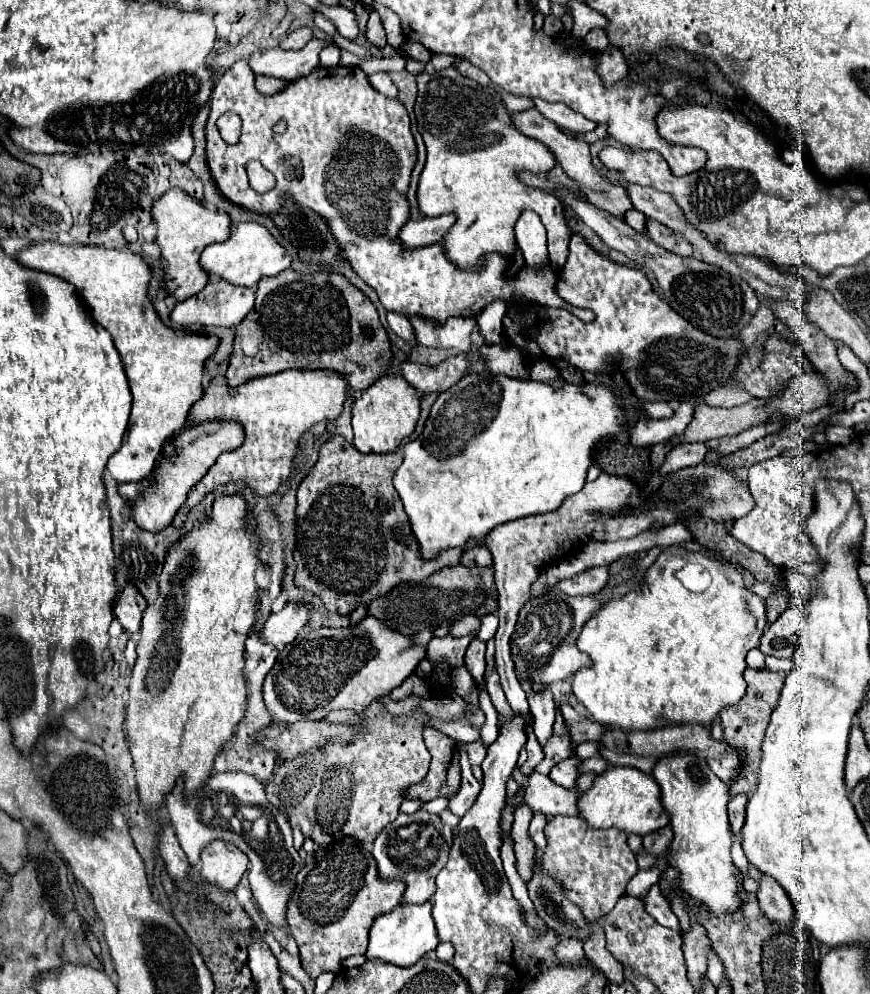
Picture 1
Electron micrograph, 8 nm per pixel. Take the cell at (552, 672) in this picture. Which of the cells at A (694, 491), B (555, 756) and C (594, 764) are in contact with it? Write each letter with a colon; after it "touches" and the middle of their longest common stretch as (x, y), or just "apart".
A: touches (511, 637)
B: apart
C: apart

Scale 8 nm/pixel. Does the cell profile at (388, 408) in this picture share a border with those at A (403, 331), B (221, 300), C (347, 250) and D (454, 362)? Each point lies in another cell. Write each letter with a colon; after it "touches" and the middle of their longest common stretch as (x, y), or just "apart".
A: apart
B: apart
C: apart
D: touches (409, 384)

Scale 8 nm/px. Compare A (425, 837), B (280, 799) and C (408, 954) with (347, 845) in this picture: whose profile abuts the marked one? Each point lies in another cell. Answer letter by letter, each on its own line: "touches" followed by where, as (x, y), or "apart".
A: touches (387, 879)
B: touches (344, 836)
C: touches (372, 924)

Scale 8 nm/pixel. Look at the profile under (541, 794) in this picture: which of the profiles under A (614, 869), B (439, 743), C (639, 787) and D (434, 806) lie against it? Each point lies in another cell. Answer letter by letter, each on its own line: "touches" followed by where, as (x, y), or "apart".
A: touches (564, 815)
B: apart
C: touches (577, 805)
D: apart

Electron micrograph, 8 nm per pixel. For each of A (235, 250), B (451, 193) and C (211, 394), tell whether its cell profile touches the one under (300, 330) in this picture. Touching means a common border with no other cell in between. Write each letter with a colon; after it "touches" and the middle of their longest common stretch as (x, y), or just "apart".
A: touches (270, 276)
B: apart
C: touches (290, 368)

